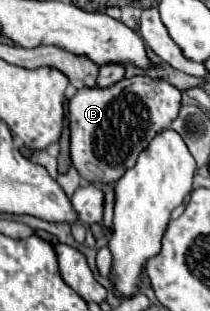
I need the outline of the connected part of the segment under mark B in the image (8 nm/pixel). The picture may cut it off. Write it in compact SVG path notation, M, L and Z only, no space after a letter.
M135 75L113 87L83 87L69 99L71 161L87 181L115 183L149 141L167 129L181 107L181 91L165 79Z

